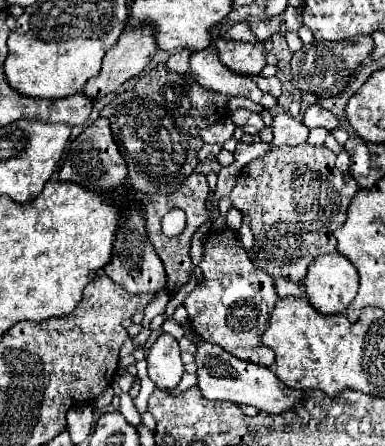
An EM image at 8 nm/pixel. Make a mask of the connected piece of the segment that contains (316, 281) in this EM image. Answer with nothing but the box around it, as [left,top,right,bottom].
[304,251,358,313]

